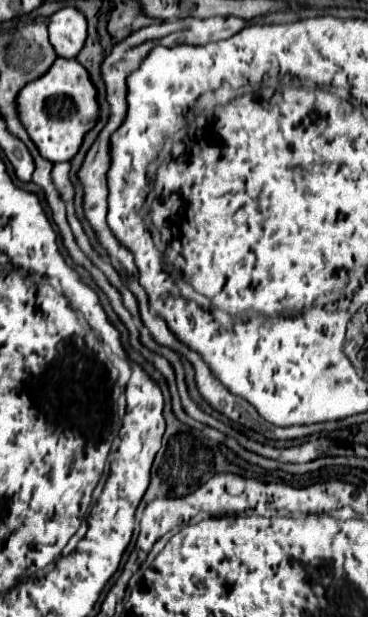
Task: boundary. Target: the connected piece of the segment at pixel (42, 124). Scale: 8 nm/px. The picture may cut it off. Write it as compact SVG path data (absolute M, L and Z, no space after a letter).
M62 57L54 61L46 75L28 83L20 91L16 101L20 119L44 159L52 163L70 161L78 153L84 133L88 133L100 119L100 103L96 95L98 91L90 79L90 73L76 59Z

